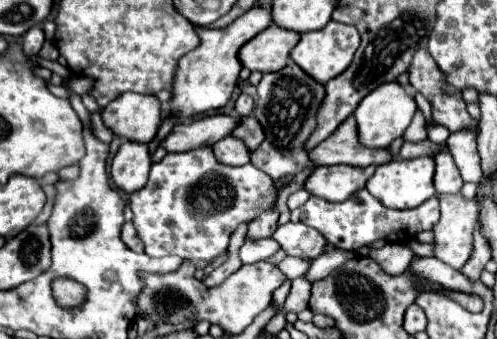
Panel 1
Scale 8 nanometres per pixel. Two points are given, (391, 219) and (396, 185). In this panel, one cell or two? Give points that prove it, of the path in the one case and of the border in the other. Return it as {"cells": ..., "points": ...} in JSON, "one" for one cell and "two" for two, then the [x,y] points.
{"cells":"two","points":[[365,189],[368,189],[368,192],[380,200],[384,206],[396,210],[417,208],[426,200],[437,196]]}

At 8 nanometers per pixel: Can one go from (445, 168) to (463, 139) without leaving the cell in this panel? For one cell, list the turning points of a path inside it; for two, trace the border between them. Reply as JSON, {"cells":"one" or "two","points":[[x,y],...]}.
{"cells":"two","points":[[447,151],[450,151],[450,154],[454,157],[456,166],[458,167],[458,170],[460,171],[460,174],[462,175],[463,181],[465,183]]}

